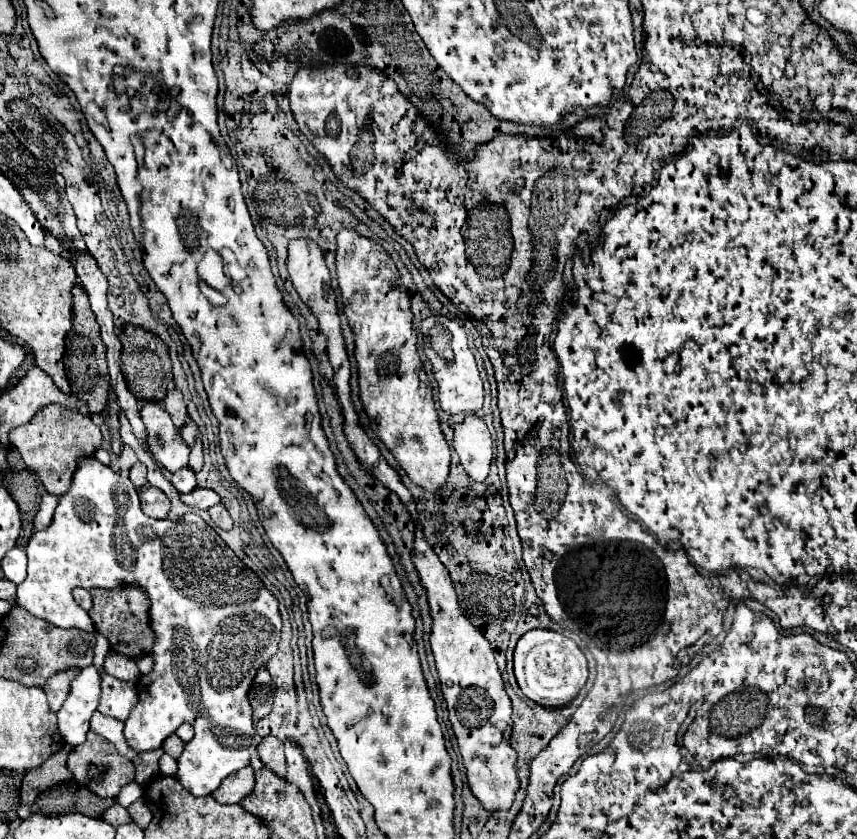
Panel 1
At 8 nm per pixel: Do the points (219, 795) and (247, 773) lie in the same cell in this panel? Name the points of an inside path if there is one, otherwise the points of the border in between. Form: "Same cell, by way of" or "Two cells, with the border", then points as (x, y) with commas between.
Same cell, by way of (236, 786)

